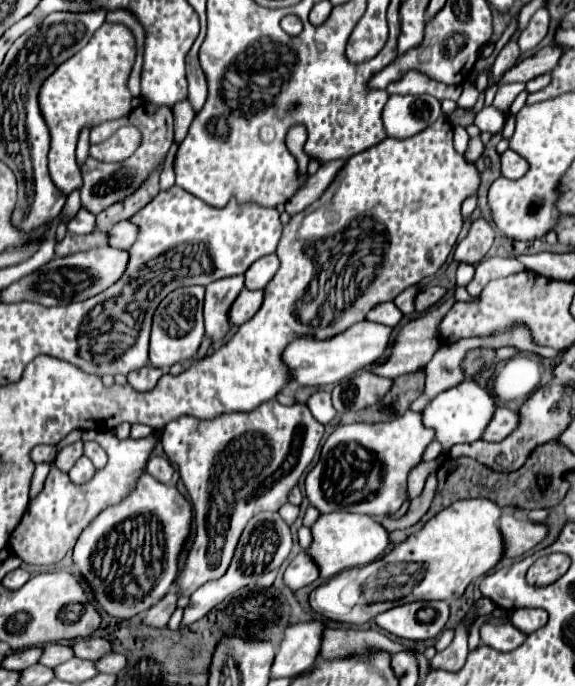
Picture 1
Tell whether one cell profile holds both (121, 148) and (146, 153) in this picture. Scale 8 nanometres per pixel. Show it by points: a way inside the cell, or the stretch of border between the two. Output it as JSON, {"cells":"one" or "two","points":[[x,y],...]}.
{"cells":"two","points":[[93,158],[104,163],[121,163],[128,160],[134,155],[142,142],[143,136],[139,128],[137,128]]}

